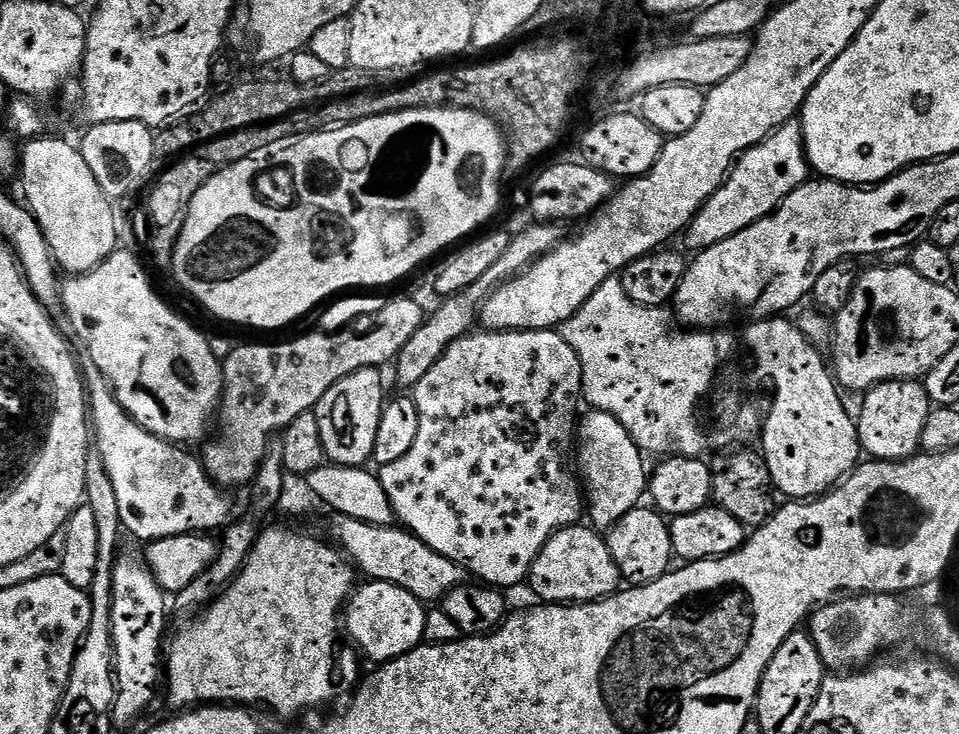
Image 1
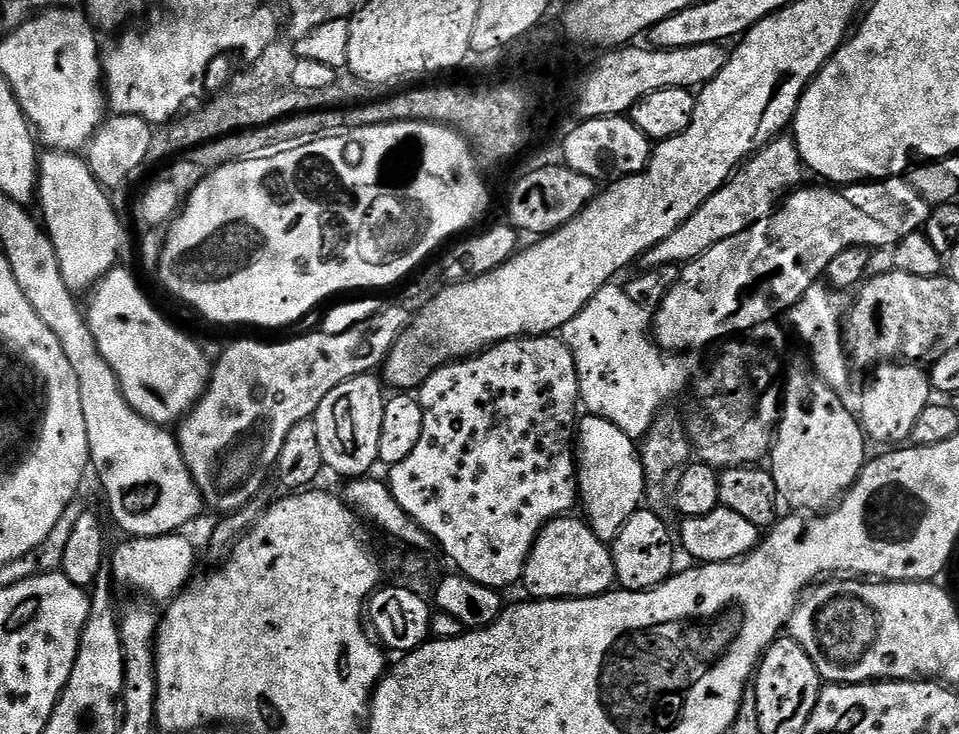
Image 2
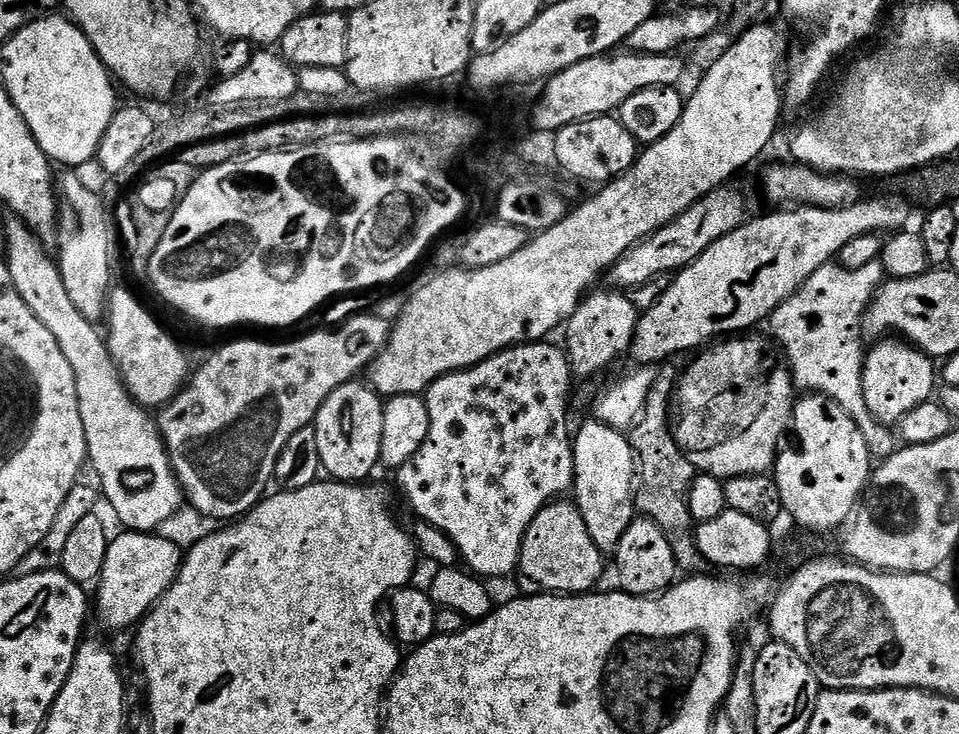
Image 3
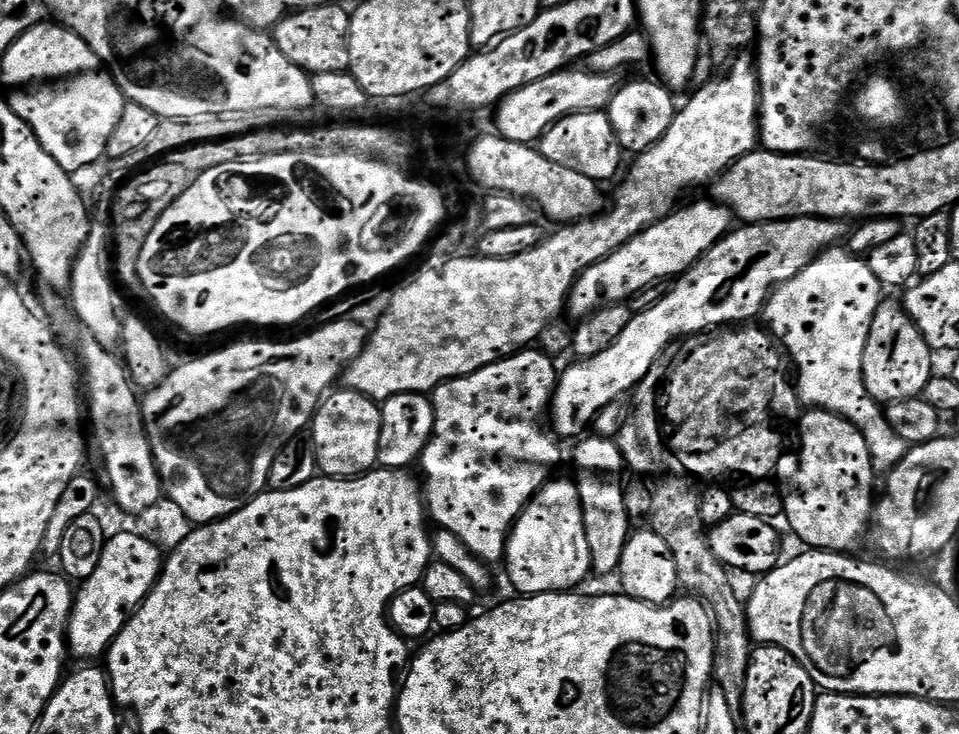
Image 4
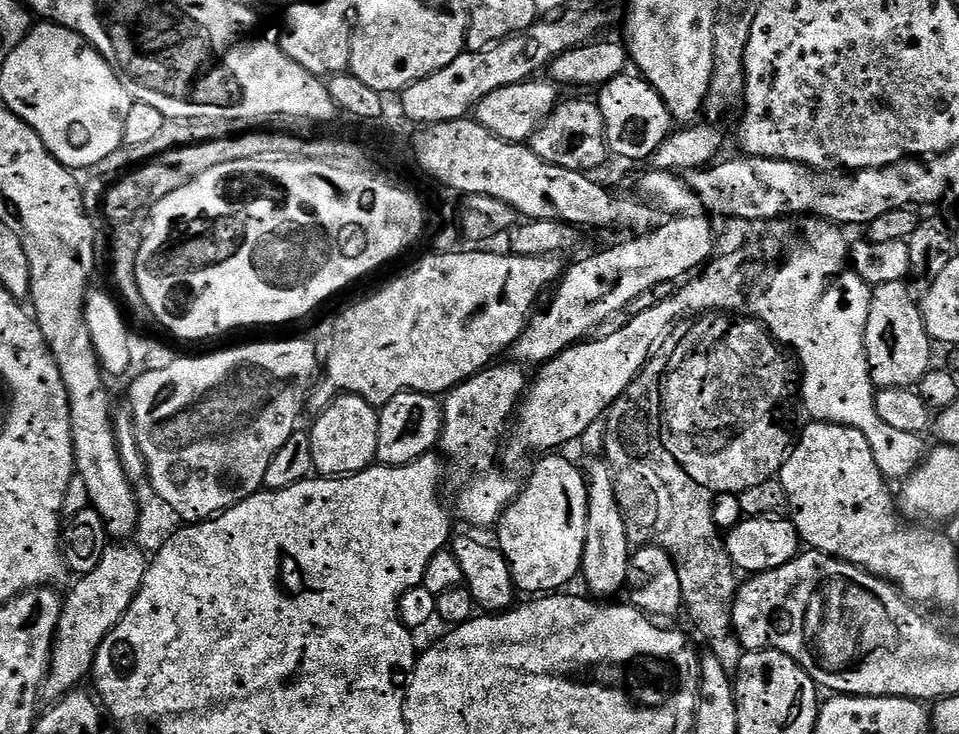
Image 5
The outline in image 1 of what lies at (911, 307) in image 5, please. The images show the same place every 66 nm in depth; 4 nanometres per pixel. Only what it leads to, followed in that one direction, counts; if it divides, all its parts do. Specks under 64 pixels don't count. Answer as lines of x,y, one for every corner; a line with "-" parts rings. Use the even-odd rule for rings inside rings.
887,380
876,384
863,393
864,405
860,408
860,416
855,417
856,433
860,439
860,447
873,460
911,460
921,451
920,439
926,427
926,418
930,411
930,401
925,385
920,380

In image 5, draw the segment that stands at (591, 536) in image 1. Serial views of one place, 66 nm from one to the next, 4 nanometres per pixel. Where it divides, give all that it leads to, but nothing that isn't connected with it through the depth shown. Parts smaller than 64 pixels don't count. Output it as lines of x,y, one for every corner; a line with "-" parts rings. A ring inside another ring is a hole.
548,454
536,464
528,485
519,489
514,501
500,517
498,548
508,560
515,587
522,593
556,594
582,572
582,558
586,550
586,526
588,525
588,482
583,471
579,472
564,454

